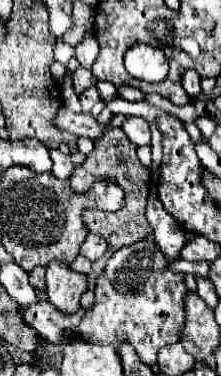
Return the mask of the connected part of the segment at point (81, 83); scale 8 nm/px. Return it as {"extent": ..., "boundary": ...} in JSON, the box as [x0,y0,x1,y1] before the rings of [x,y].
{"extent":[73,66,97,94],"boundary":[[[79,66],[79,68],[73,72],[73,90],[75,90],[77,94],[81,94],[85,88],[89,88],[89,86],[93,86],[93,84],[97,84],[97,78],[93,76],[91,70]]]}

